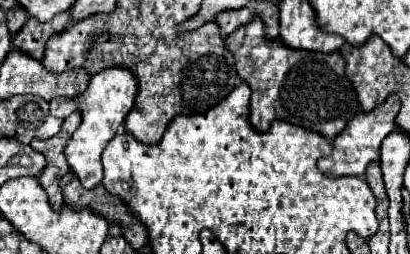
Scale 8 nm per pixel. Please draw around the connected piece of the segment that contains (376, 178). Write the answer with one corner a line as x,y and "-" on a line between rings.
377,162
367,166
367,178
365,180
377,198
377,218
379,218
379,222
385,222
389,200
387,200
387,192
385,192
385,184
383,184
383,174
381,174
381,168

